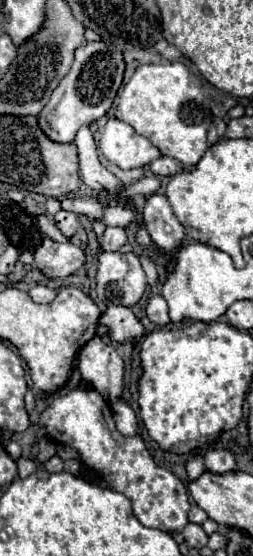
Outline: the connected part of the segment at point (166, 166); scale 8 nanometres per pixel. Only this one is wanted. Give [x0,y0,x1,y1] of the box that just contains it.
[149,156,183,176]

